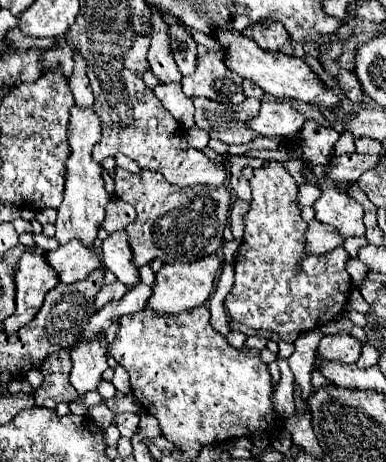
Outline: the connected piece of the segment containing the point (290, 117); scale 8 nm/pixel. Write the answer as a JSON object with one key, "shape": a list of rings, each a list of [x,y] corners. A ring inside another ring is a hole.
{"shape":[[[277,99],[277,101],[263,101],[259,115],[247,123],[249,129],[253,129],[257,135],[289,137],[301,131],[305,117],[297,109],[293,109],[289,101]]]}

